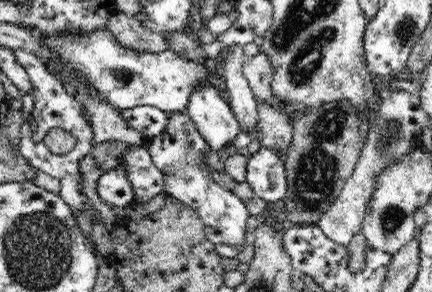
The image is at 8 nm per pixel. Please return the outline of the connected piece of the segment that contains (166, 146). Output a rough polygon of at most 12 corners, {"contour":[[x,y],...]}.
{"contour":[[185,110],[148,149],[167,196],[205,237],[241,250],[247,206],[211,178],[210,148]]}

